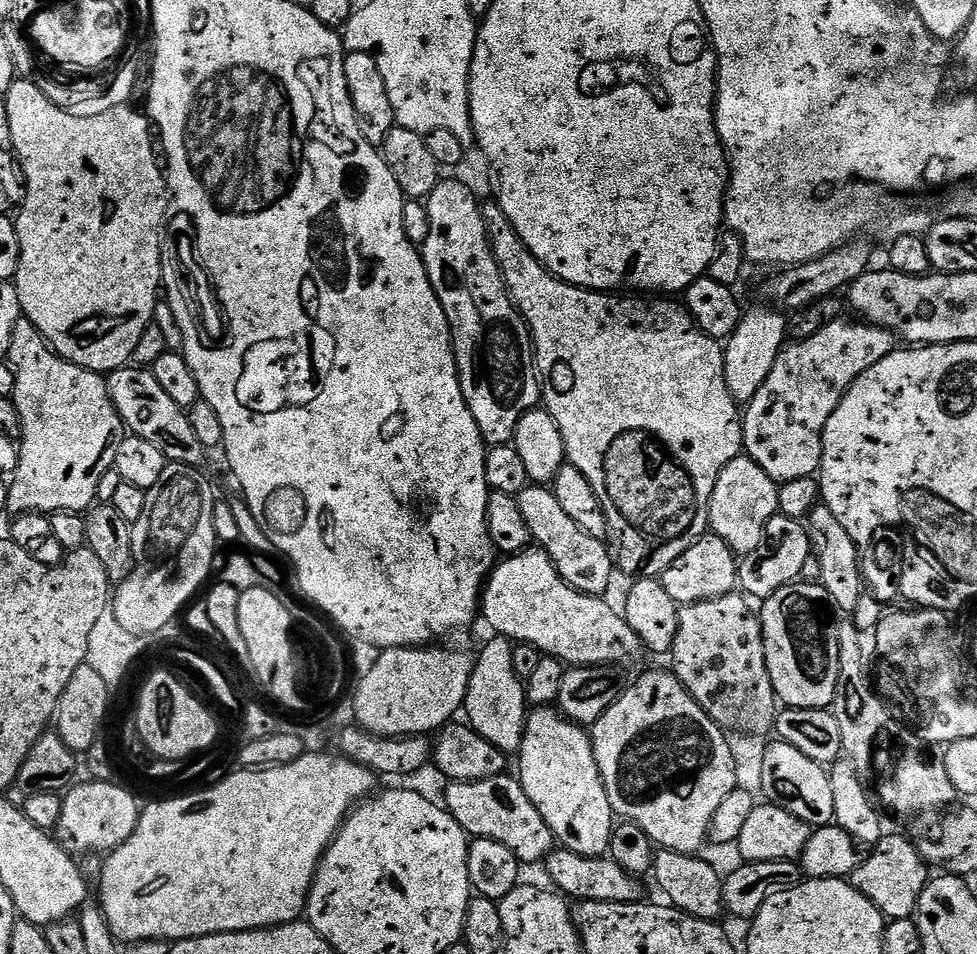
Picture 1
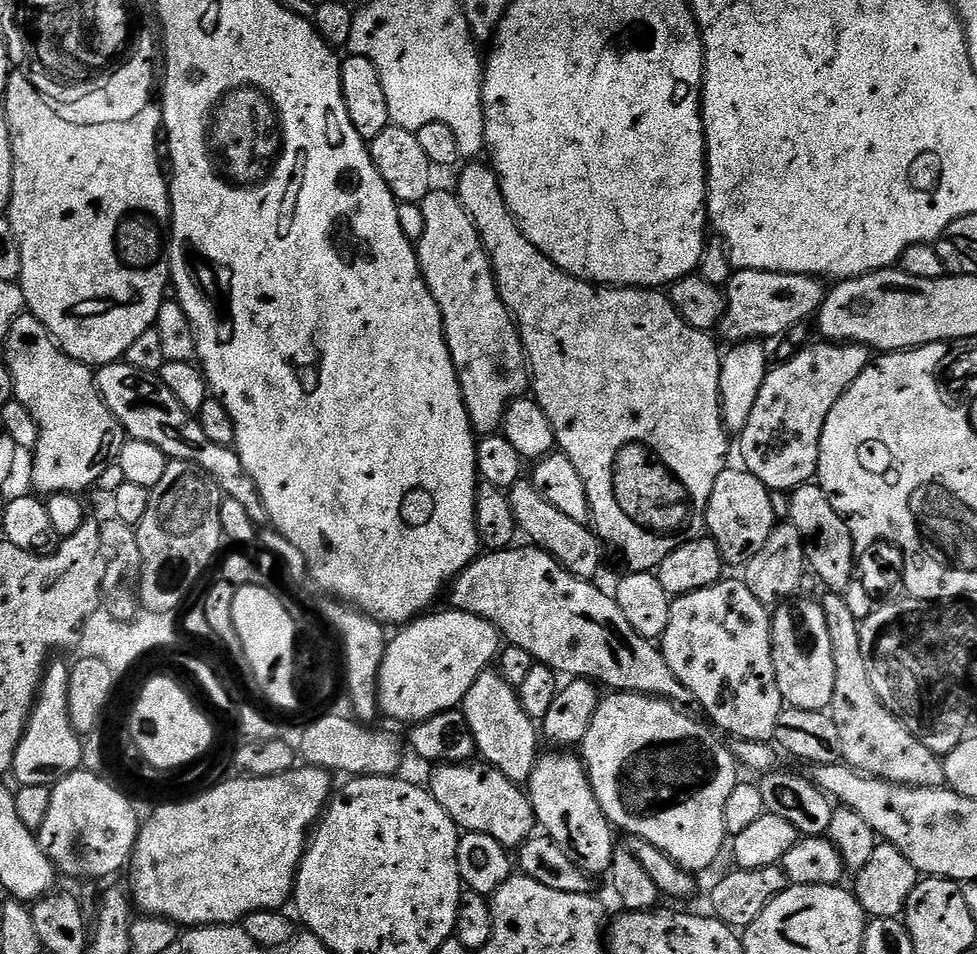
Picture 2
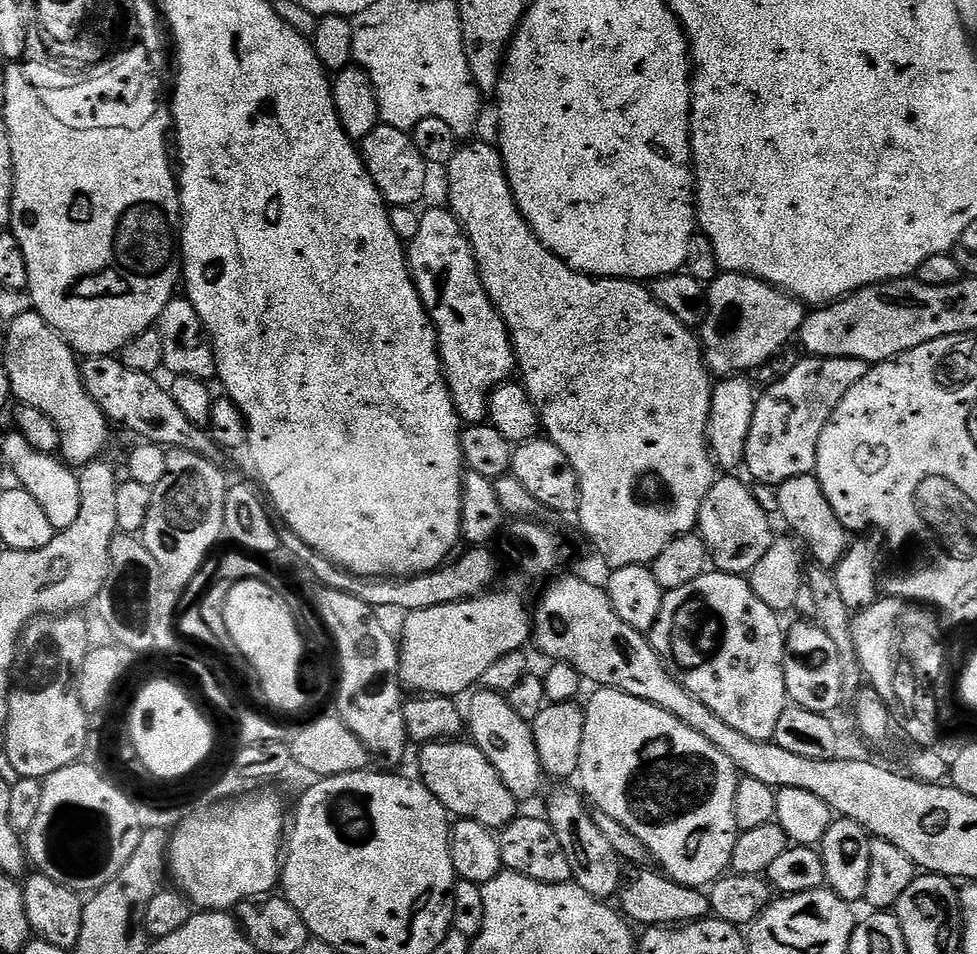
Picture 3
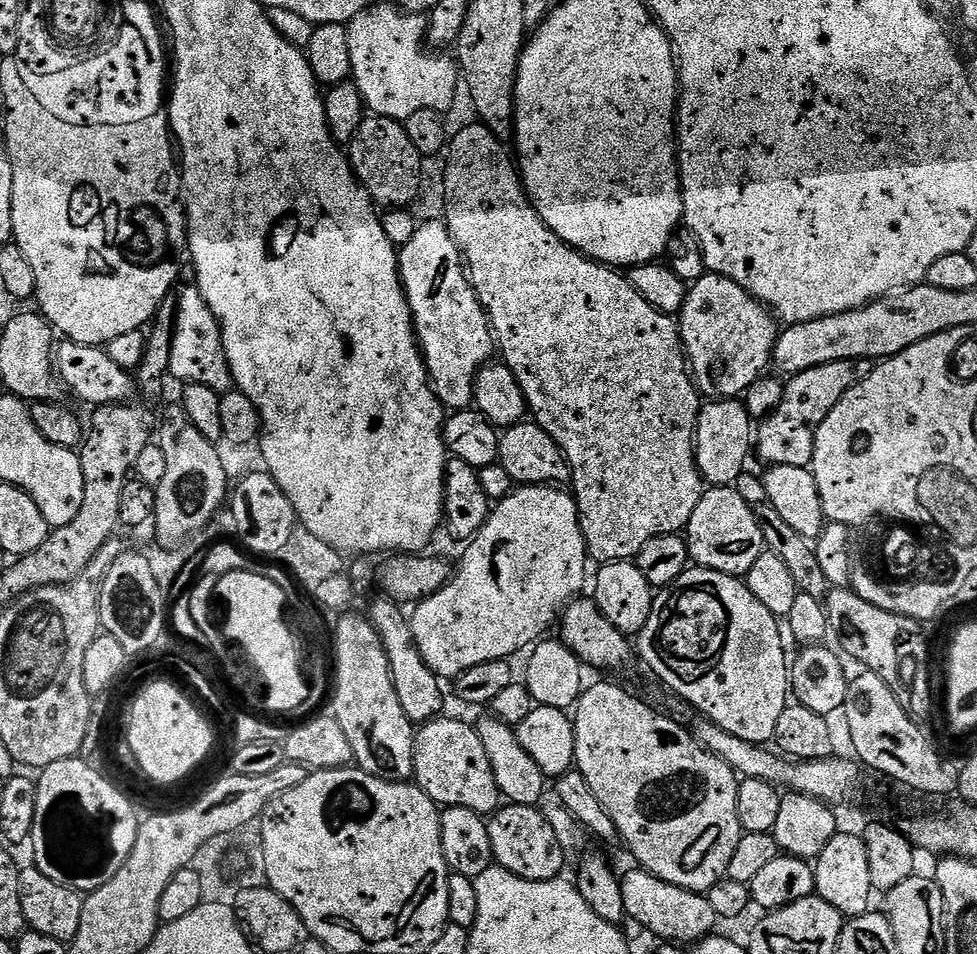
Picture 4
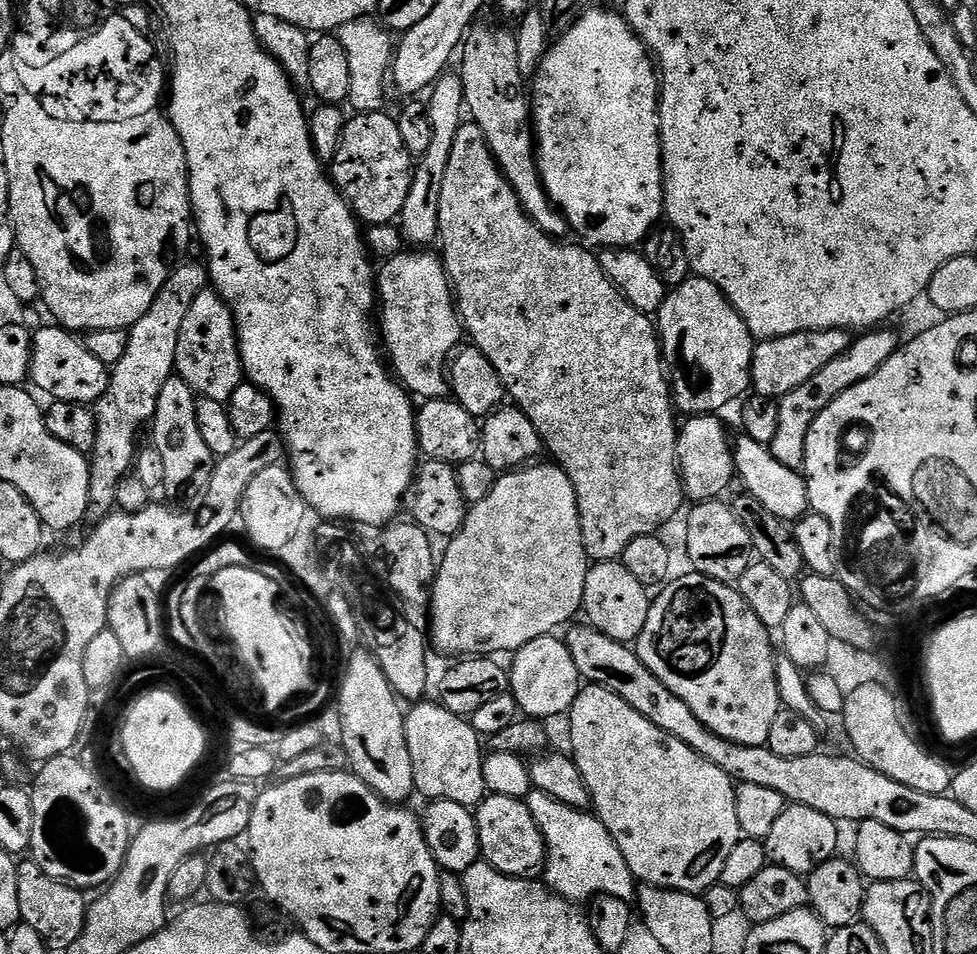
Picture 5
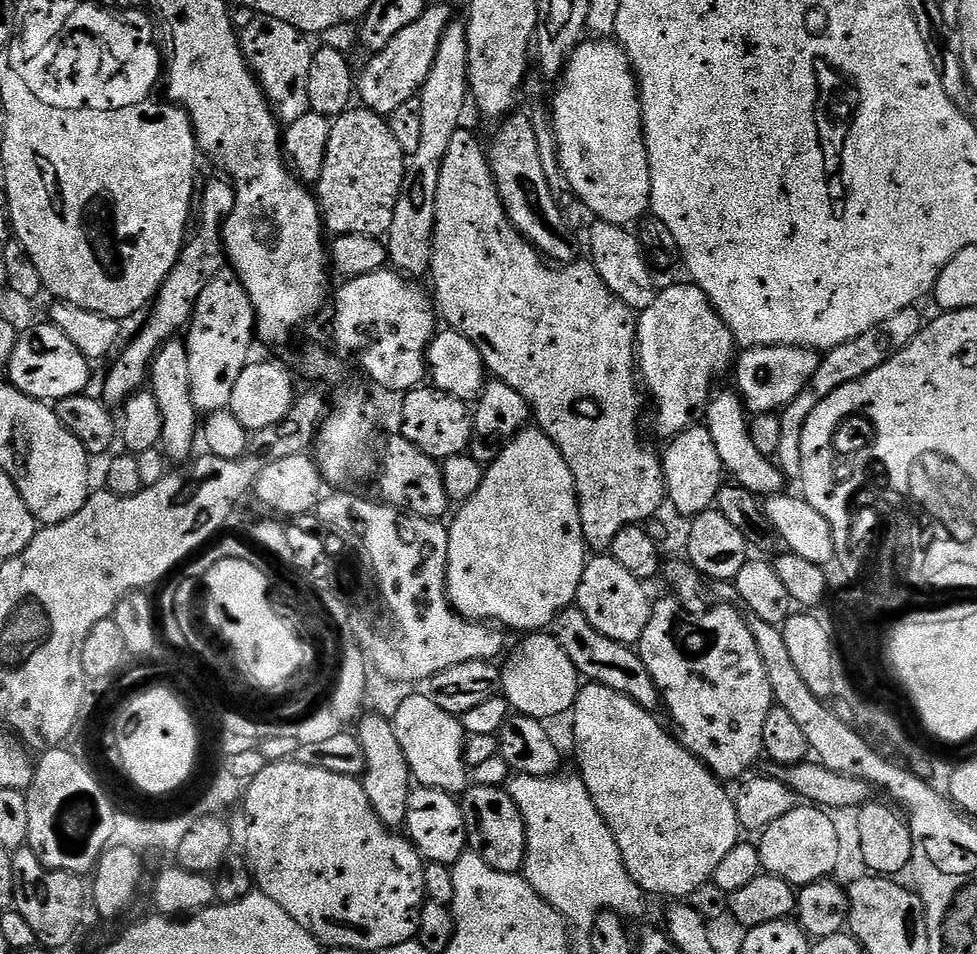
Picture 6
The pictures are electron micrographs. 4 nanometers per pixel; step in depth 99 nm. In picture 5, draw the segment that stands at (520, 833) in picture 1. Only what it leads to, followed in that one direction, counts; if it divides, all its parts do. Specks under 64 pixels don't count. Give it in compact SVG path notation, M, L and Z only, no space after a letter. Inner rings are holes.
M439 702L424 703L413 703L404 714L406 750L410 750L410 766L414 766L416 792L428 796L429 801L449 800L475 809L488 792L483 778L486 756L480 753L482 738L465 717L446 710Z

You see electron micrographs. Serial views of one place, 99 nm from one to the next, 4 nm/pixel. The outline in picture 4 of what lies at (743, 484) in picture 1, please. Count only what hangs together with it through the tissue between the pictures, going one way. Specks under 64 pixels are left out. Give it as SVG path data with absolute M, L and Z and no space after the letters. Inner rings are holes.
M712 486L701 495L698 506L694 506L694 514L690 514L686 543L693 565L744 578L750 566L758 562L765 546L753 505L748 505L743 494L736 490L732 486Z

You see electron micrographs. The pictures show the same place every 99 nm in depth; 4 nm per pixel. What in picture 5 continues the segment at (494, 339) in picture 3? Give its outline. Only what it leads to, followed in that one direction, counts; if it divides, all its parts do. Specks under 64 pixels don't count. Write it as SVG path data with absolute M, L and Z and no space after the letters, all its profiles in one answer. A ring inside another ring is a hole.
M401 250L394 258L379 265L376 290L379 300L378 332L396 379L421 401L445 399L450 392L450 357L462 344L462 321L443 259L432 250Z

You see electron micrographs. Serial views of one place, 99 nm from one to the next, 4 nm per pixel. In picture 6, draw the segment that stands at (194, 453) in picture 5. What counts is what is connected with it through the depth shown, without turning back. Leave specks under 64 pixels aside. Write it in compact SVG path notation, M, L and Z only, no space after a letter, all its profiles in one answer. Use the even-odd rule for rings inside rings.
M183 339L168 340L156 352L150 369L150 391L157 400L162 414L162 434L159 447L169 461L184 459L187 461L193 455L192 447L198 444L198 420L196 424L198 411L191 398L189 355Z

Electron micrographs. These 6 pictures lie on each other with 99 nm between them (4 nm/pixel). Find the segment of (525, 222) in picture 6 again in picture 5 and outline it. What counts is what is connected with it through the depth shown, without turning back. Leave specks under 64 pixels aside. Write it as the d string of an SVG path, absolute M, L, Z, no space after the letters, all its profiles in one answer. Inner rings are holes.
M477 22L468 29L458 56L458 75L464 87L464 107L471 123L482 130L488 149L510 182L522 210L548 236L569 235L568 219L552 203L536 165L534 134L530 121L530 100L518 70L518 42L515 31L507 32L496 24Z

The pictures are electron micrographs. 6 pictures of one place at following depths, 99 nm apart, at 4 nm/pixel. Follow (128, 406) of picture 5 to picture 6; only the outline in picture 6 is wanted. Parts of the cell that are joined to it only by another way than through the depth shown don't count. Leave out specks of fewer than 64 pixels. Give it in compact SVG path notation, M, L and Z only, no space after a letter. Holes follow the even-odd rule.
M216 174L213 180L208 180L205 184L203 181L202 191L198 196L200 225L197 228L195 225L194 231L187 237L184 248L178 254L178 262L174 262L174 270L170 270L166 282L162 282L155 300L150 305L150 311L147 313L148 321L125 348L124 353L122 350L115 357L117 360L111 361L112 369L109 370L108 377L104 380L104 392L102 391L103 399L109 405L123 405L132 395L145 387L150 376L152 359L156 357L158 349L187 329L189 320L194 314L195 303L198 302L202 290L206 289L208 282L213 281L215 275L226 268L224 221L230 218L235 201L236 191L227 176Z

